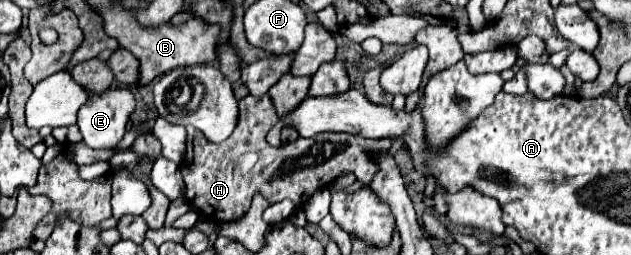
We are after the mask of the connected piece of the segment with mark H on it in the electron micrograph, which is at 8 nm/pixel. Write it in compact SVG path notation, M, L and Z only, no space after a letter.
M248 95L248 97L244 97L244 99L240 101L238 125L236 125L236 129L232 131L232 135L230 135L226 141L222 141L222 143L210 143L198 129L188 129L186 155L184 155L184 159L182 159L182 173L184 173L184 181L186 181L186 193L184 193L184 195L186 195L188 203L190 203L204 219L210 219L210 221L216 221L216 223L226 223L226 221L240 219L240 217L250 209L252 197L254 197L256 193L260 193L268 203L282 201L284 197L298 197L298 193L302 193L302 203L304 203L304 193L314 193L316 189L320 189L320 187L322 187L322 177L338 177L340 173L346 173L346 171L354 173L356 179L358 179L360 183L370 185L372 179L374 179L374 175L376 175L376 159L368 159L368 155L364 155L364 151L370 151L370 149L380 151L380 147L390 147L390 143L392 143L392 139L364 139L364 137L358 137L358 135L344 135L344 133L320 133L320 135L314 135L314 137L310 137L310 139L298 137L294 143L290 143L290 145L280 145L280 147L276 149L276 147L270 147L270 145L266 143L266 139L264 139L266 133L276 125L276 117L278 117L278 115L276 115L276 111L274 111L274 103L272 103L270 95L264 95L264 97L252 97L252 95Z

